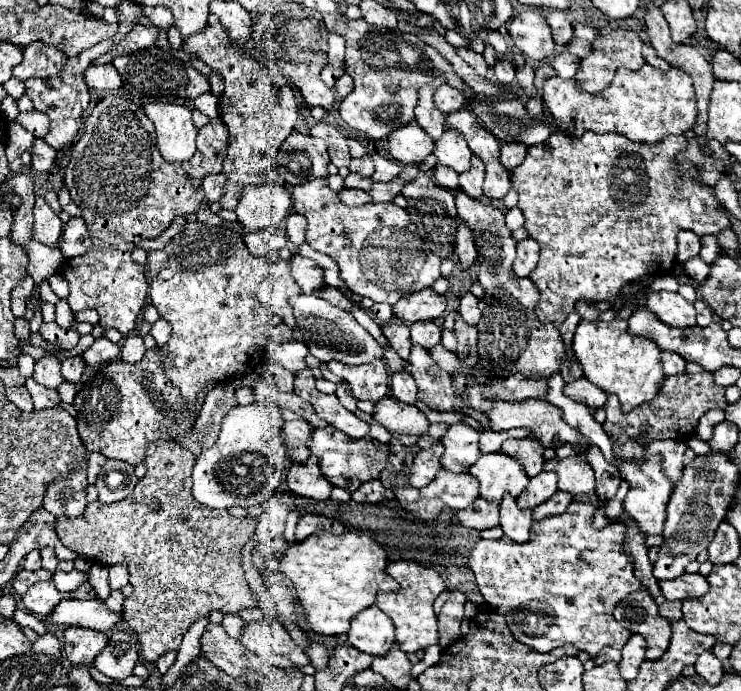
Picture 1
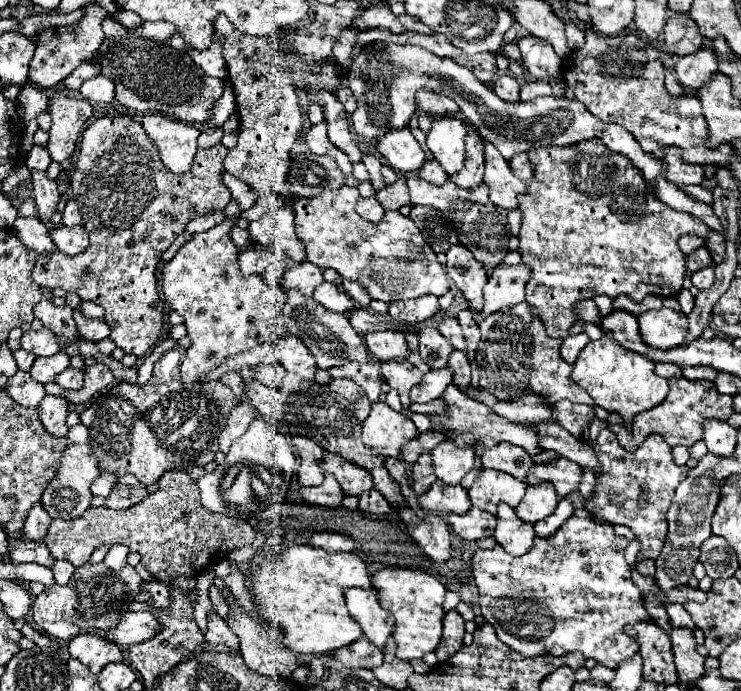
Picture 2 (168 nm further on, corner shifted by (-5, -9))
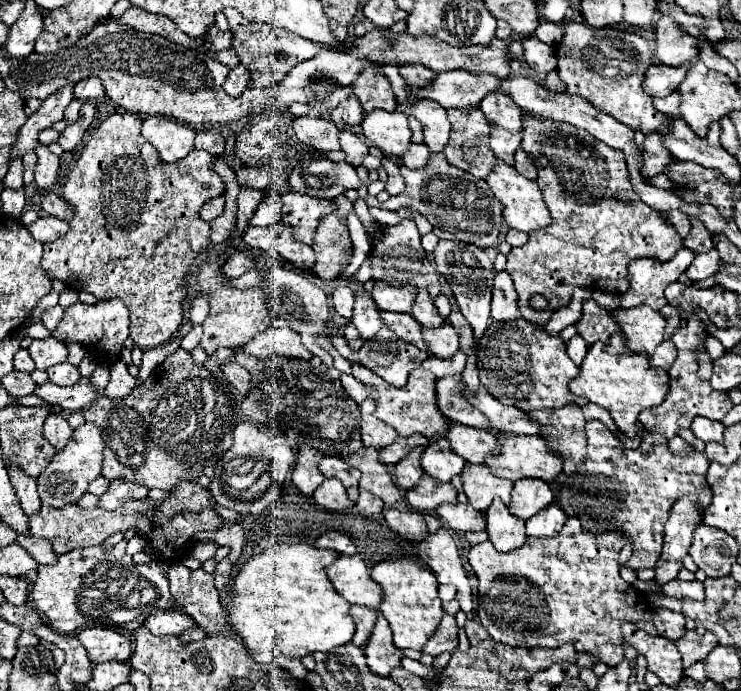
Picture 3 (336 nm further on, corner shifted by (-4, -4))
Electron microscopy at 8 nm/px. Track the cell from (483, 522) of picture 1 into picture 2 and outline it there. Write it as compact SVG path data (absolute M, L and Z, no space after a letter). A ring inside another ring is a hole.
M470 507L464 515L448 515L448 523L456 535L468 541L476 541L482 537L492 537L496 527L496 517L478 507Z

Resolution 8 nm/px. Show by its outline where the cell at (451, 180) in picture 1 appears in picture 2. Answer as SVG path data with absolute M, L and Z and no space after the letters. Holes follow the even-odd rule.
M436 159L426 161L426 163L418 169L418 175L420 175L422 179L426 179L426 181L430 181L430 183L438 183L438 185L442 185L442 183L448 179L446 171L440 167L440 163L438 163Z

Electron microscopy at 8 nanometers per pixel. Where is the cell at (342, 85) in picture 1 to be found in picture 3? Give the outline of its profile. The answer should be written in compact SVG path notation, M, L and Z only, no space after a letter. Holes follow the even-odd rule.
M349 96L347 100L343 100L335 110L333 110L333 122L337 126L355 126L363 122L363 114L361 114L361 104L357 102L355 96Z

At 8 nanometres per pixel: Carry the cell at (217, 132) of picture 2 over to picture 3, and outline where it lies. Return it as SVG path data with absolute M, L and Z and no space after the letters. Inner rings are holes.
M199 130L195 136L195 148L207 150L215 156L221 156L225 152L225 140L221 134L217 134L213 130Z

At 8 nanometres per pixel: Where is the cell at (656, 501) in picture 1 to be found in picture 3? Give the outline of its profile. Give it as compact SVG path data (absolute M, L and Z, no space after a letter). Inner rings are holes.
M589 420L585 432L589 444L585 466L563 480L557 504L569 516L581 518L585 530L621 530L621 534L629 536L633 542L629 568L655 568L663 546L663 524L669 518L673 502L687 494L694 502L701 502L703 510L709 506L711 490L705 482L709 460L703 452L675 456L667 448L667 438L649 432L643 434L637 450L629 450L601 420Z

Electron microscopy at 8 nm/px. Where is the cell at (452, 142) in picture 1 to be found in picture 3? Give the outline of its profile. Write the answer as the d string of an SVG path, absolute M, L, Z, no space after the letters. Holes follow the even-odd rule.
M419 100L411 106L411 116L423 124L423 142L429 146L429 150L435 154L443 152L451 138L451 122L447 118L447 110L433 100Z

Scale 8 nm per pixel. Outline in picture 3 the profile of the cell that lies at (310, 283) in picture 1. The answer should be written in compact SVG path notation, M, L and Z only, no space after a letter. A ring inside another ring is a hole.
M337 288L331 296L331 302L333 302L333 308L339 316L343 318L351 318L351 312L353 312L353 302L355 302L355 294L351 288Z

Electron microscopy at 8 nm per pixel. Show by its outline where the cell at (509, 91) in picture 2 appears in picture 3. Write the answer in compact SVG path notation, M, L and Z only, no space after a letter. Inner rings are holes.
M501 90L489 92L481 100L479 108L487 116L487 120L497 124L497 126L503 126L507 130L519 130L521 128L521 112L523 110L517 108L513 98L509 98L509 94L505 94Z

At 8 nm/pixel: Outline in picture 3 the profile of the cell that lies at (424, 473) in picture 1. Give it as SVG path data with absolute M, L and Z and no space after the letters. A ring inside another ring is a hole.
M417 446L409 452L407 458L403 458L401 462L397 462L397 468L395 468L395 482L399 488L405 488L405 490L411 490L413 486L419 484L421 476L425 474L423 468L421 468L421 454L423 454L423 446Z

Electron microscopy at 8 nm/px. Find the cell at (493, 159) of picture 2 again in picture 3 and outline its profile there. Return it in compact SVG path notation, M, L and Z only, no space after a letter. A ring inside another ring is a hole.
M497 158L493 170L487 176L487 184L493 190L495 198L501 202L501 206L503 206L503 218L505 218L505 222L511 228L531 232L531 230L543 228L543 226L547 226L551 222L549 210L547 210L547 206L545 206L545 202L541 198L541 190L537 186L537 182L535 180L527 180L513 166L509 166L509 164L505 164L505 162L501 162Z

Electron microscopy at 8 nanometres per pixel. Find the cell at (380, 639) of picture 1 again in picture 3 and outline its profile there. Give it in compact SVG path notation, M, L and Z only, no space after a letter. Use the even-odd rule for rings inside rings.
M359 554L339 556L329 568L327 576L335 590L349 602L367 606L379 612L383 602L381 586L369 576L369 568Z

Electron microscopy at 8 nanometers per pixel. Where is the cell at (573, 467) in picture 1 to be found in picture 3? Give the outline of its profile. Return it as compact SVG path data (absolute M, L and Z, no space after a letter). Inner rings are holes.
M507 436L507 438L501 438L499 442L503 444L501 454L485 460L485 464L489 464L493 468L493 474L507 478L511 482L517 482L521 478L541 478L543 482L553 482L561 474L563 456L559 452L553 452L547 446L545 438L541 438L541 436L531 436L531 438L527 438L527 436Z

